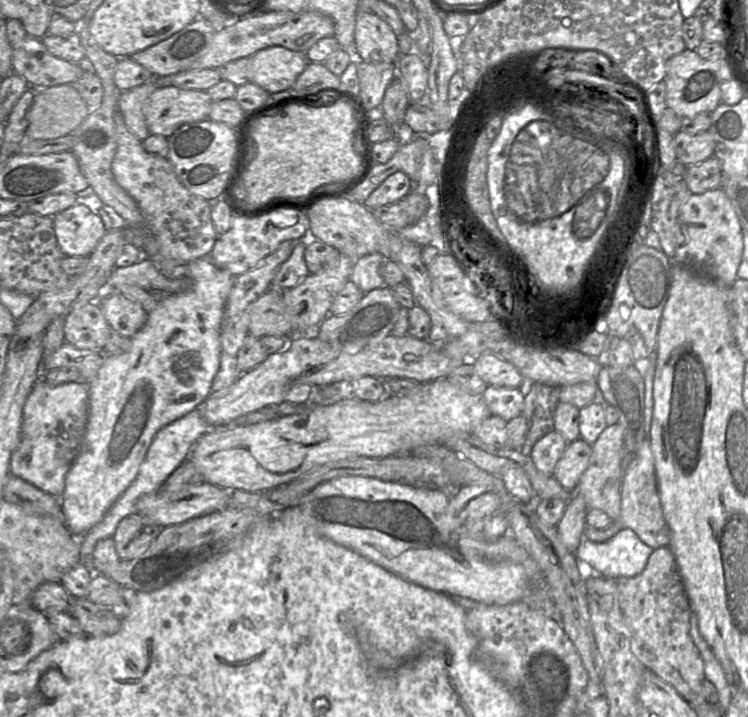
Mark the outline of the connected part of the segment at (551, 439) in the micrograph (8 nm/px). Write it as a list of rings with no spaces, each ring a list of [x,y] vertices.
[[[553,429],[534,444],[529,456],[540,472],[553,476],[554,468],[567,444],[567,440]]]

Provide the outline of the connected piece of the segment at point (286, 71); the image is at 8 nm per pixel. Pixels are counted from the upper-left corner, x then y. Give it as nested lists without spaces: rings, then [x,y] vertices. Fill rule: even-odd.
[[[271,46],[249,57],[249,82],[268,93],[285,91],[291,88],[309,62],[305,53]]]

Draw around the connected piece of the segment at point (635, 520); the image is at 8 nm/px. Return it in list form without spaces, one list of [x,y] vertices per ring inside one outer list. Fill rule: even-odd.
[[[643,439],[634,459],[628,465],[622,478],[620,515],[605,529],[585,526],[583,535],[594,542],[604,542],[623,528],[631,529],[639,539],[655,549],[667,546],[670,541],[670,530],[665,521],[655,474],[654,457],[651,451],[650,439]]]

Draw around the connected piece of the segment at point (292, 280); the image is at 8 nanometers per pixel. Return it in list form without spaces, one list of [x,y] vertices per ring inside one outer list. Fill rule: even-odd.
[[[305,240],[296,244],[290,257],[277,269],[271,288],[277,290],[293,288],[310,274],[304,259],[305,246]]]

